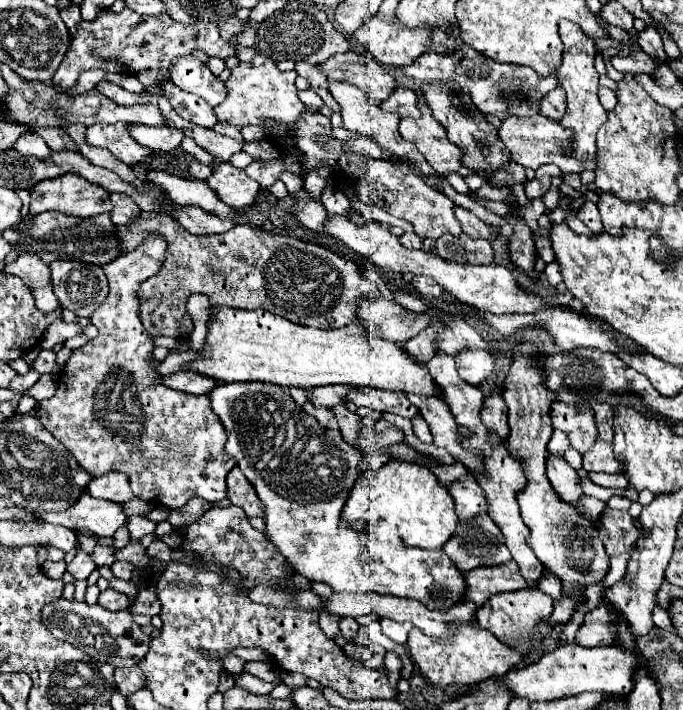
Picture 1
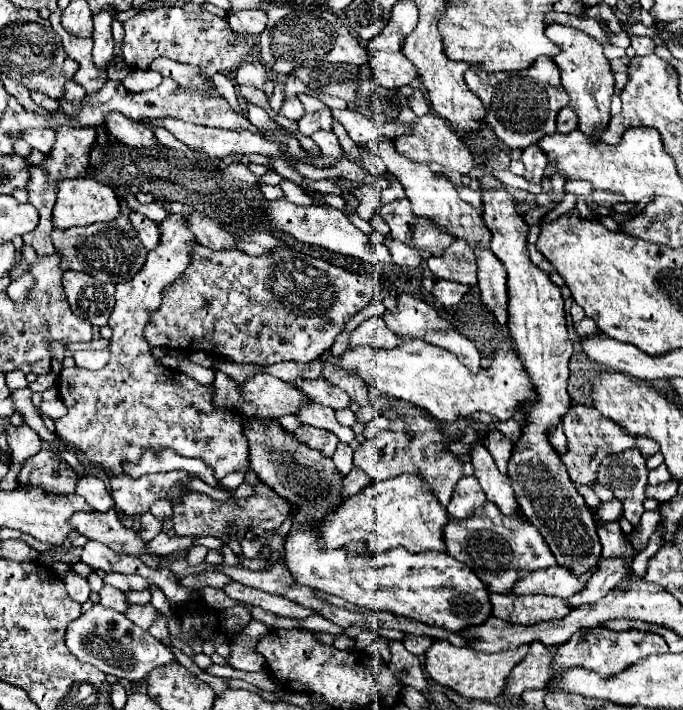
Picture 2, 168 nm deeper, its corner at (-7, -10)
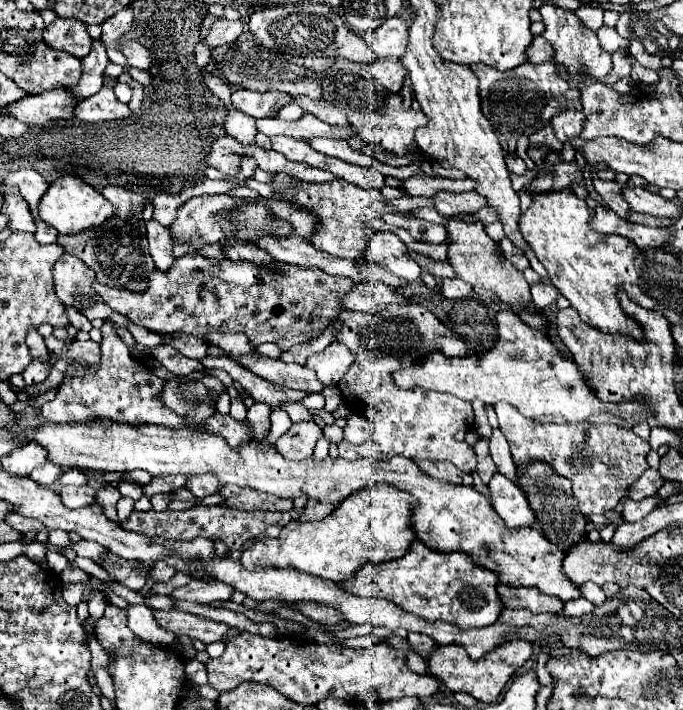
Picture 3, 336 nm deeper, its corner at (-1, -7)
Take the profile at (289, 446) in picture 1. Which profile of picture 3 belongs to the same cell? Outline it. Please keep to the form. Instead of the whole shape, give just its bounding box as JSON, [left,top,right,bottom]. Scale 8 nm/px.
[338,541,502,629]

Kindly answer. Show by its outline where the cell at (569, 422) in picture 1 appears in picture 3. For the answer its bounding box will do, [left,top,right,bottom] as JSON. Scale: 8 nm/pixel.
[494,405,650,513]

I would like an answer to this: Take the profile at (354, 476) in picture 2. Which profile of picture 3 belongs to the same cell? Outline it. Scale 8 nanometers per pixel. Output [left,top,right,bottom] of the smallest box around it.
[302,501,338,521]

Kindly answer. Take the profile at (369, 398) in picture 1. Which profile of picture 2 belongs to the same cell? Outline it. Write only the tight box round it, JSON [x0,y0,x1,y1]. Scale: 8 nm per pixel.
[290,378,350,410]

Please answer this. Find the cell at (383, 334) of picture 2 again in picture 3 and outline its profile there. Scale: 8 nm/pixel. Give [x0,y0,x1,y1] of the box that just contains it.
[306,341,354,385]

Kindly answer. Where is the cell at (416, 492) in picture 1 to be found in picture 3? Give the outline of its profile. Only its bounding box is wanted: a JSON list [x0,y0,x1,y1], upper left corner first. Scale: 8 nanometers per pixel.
[242,485,416,581]

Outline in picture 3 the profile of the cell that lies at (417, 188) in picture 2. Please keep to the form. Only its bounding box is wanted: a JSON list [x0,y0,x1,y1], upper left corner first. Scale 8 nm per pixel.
[444,213,532,313]

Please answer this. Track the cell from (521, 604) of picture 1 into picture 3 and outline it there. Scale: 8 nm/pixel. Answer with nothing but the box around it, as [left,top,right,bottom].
[498,585,564,615]

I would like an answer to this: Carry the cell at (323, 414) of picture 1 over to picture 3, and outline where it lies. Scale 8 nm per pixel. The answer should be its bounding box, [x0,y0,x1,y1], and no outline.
[276,421,322,461]

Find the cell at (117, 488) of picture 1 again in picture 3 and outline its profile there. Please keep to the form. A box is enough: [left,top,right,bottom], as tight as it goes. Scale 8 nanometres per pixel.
[60,485,96,509]

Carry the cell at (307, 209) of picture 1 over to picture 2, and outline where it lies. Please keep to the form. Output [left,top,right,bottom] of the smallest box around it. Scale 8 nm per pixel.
[280,180,312,206]

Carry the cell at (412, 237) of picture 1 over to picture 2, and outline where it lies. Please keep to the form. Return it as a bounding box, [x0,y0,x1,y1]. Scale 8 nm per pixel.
[384,240,420,266]

